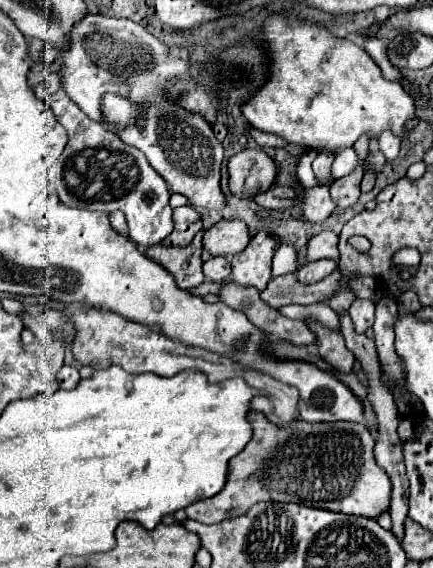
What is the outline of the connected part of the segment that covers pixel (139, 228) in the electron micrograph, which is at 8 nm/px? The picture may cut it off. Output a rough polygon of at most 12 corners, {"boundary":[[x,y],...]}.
{"boundary":[[58,73],[32,87],[68,131],[60,201],[124,211],[150,247],[174,229],[172,193],[144,153],[90,121]]}

